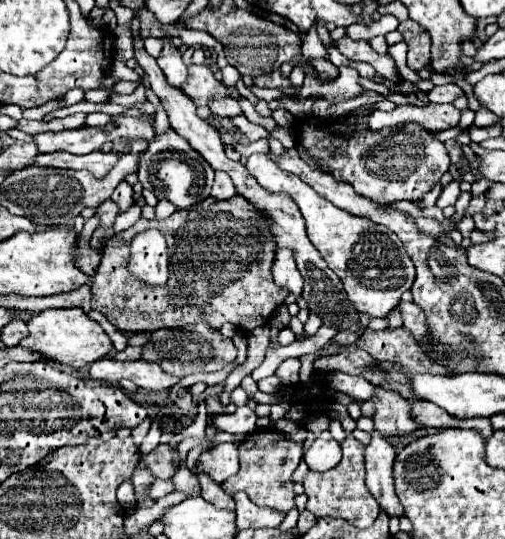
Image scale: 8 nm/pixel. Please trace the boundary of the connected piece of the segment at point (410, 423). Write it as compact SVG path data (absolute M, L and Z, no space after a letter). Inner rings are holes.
M375 387L375 391L377 393L371 399L377 407L373 421L375 421L375 429L383 437L411 435L411 433L415 433L417 429L423 427L413 419L411 403L407 399L399 397L397 393L391 393L387 389L381 389L381 387Z

